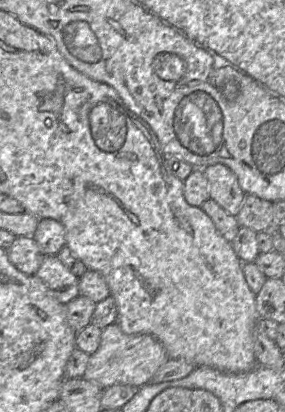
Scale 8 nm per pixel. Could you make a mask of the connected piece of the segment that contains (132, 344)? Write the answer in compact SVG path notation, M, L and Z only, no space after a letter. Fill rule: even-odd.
M113 323L102 330L100 346L90 355L83 378L98 384L103 389L113 385L141 388L151 381L154 374L168 359L165 348L152 335L128 335L117 323Z

